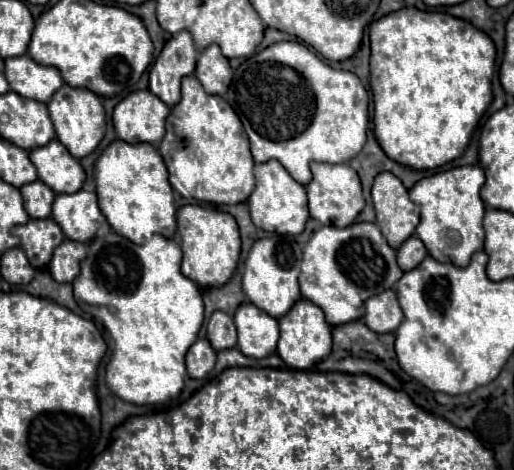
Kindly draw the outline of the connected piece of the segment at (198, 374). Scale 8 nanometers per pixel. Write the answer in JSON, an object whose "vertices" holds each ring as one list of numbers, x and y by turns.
{"vertices":[[195,340,193,346,185,354,185,364,187,372,191,378,205,378,211,368,215,366,215,350,211,348,209,340]]}

